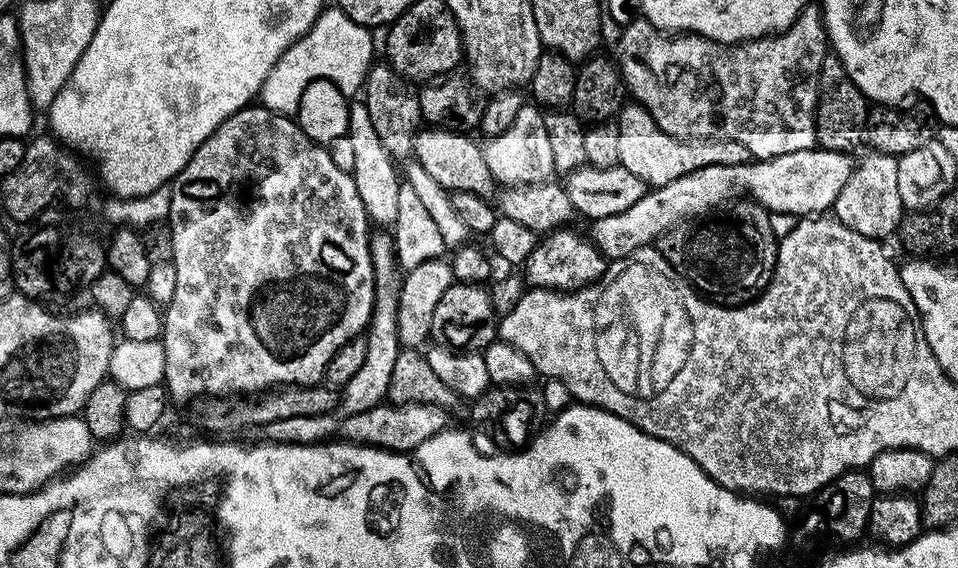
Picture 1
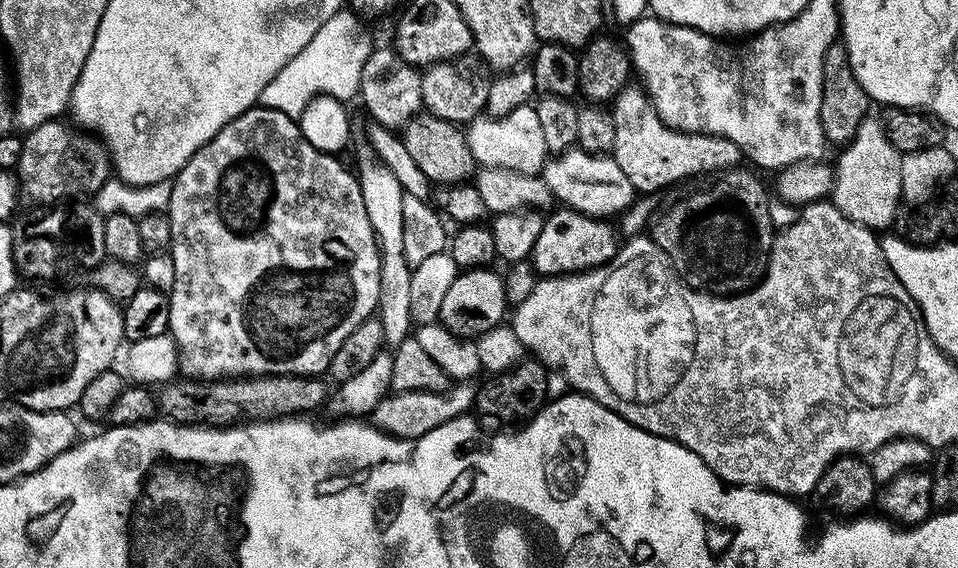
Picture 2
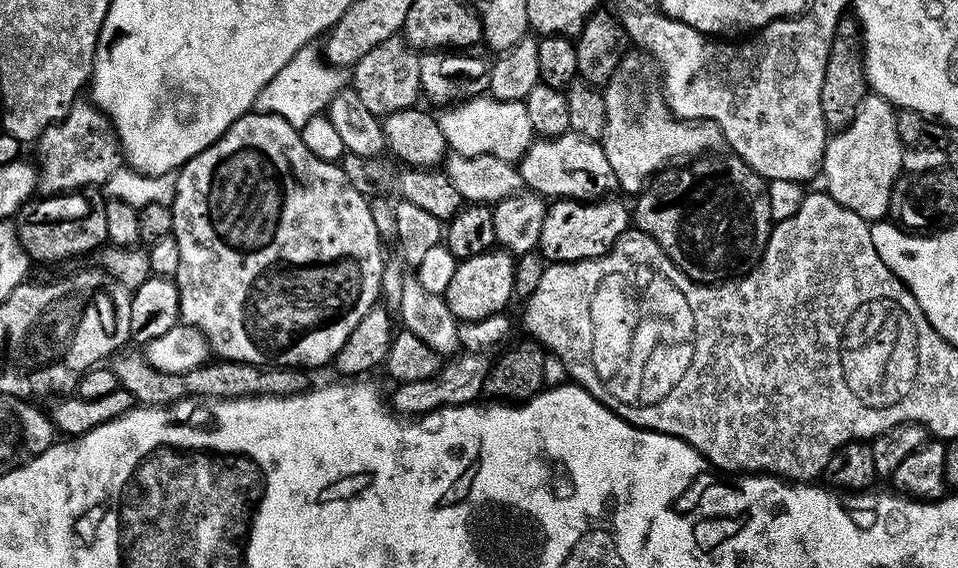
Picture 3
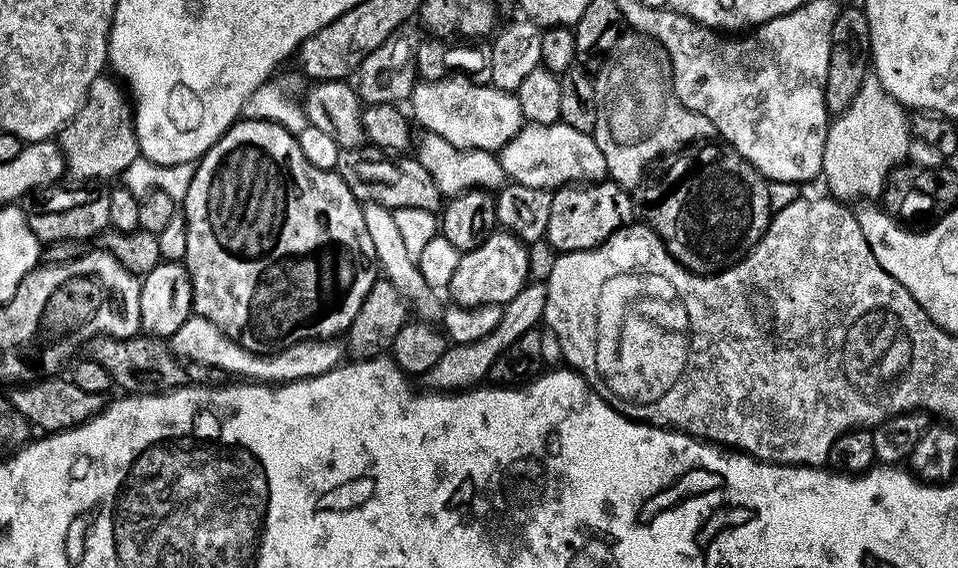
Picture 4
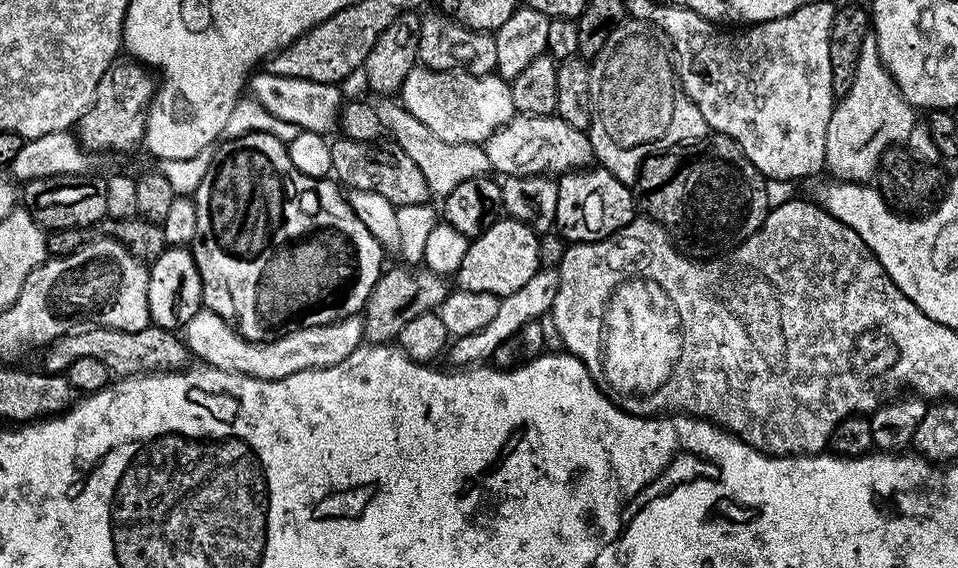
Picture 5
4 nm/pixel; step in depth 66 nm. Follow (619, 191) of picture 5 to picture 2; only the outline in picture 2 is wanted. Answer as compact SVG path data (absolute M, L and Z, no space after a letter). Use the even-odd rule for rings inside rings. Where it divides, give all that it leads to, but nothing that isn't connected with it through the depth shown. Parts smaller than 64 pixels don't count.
M557 207L557 212L549 211L544 216L542 231L538 233L538 242L530 264L540 271L541 277L567 276L569 272L588 272L591 268L605 267L616 257L618 251L618 232L607 219L588 216L585 212L576 212L573 208Z

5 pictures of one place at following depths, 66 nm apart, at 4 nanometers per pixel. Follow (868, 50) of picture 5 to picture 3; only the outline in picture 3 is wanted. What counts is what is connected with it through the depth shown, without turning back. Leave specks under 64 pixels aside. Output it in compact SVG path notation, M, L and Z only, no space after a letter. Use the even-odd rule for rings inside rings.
M875 94L865 96L854 122L841 132L835 133L824 147L822 165L823 187L846 210L854 210L869 222L885 219L892 204L892 187L902 176L904 166L904 143L898 134L897 109L889 100Z

